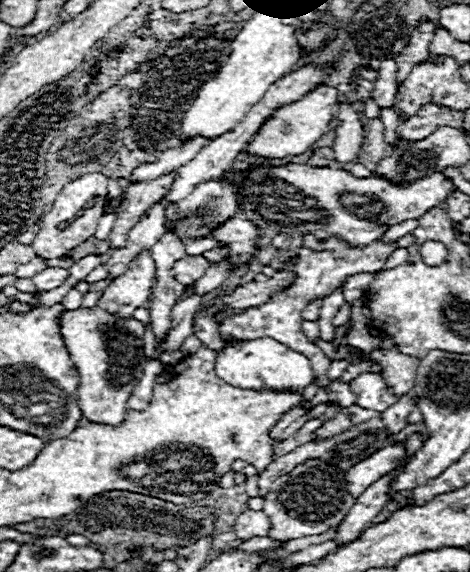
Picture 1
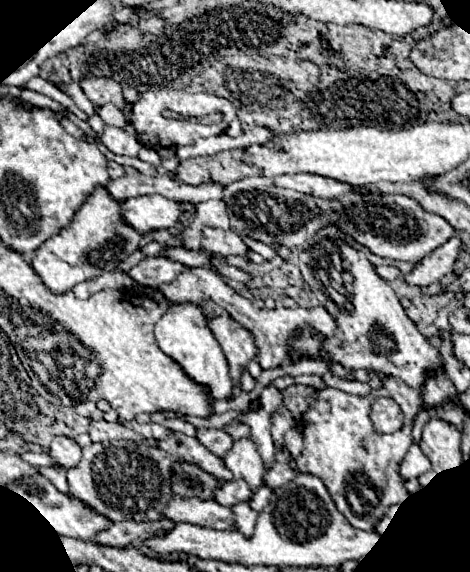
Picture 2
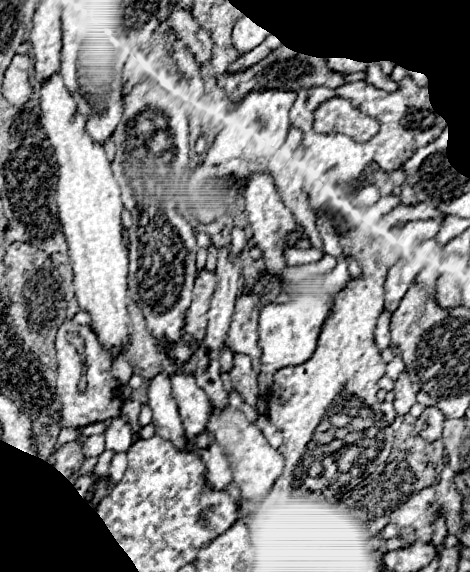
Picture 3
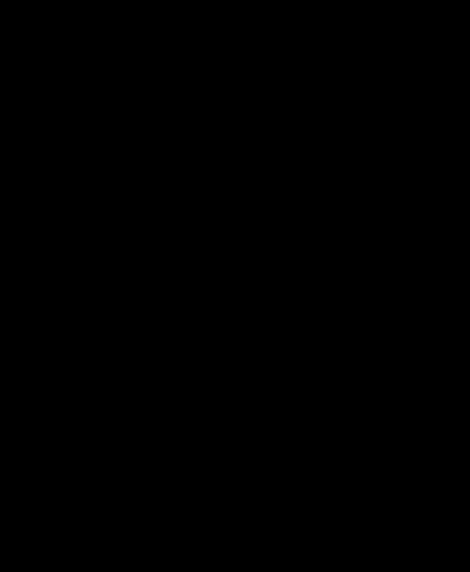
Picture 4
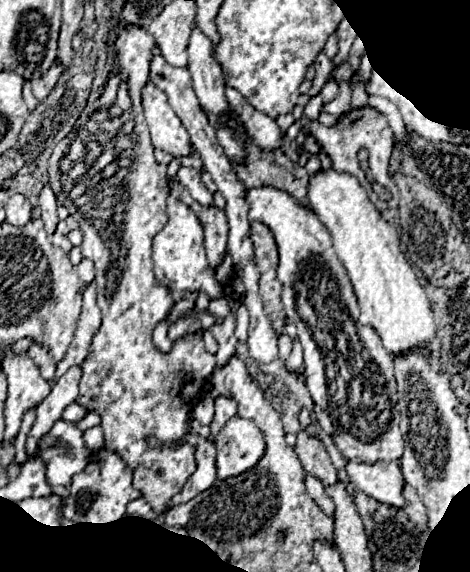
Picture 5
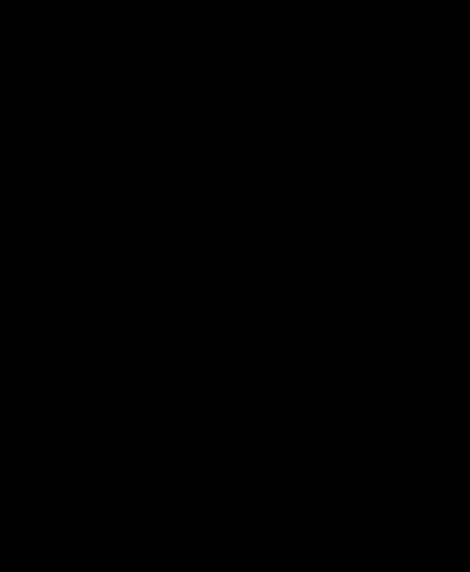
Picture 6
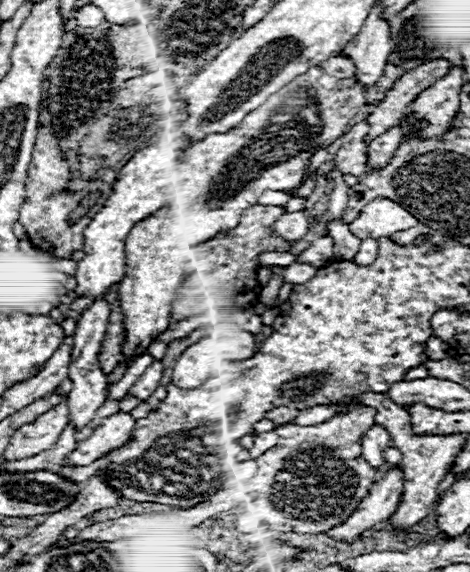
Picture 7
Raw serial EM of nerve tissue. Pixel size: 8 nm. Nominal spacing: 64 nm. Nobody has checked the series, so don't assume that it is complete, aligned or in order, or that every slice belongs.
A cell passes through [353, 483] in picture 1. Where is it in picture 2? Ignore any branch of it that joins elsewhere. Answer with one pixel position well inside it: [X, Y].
[210, 514]

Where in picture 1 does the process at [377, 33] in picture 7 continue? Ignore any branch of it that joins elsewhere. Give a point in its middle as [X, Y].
[349, 133]

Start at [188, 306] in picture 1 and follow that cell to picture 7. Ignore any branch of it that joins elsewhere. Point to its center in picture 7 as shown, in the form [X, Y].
[146, 385]

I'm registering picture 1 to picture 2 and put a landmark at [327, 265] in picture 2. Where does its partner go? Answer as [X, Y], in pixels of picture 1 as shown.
[279, 203]

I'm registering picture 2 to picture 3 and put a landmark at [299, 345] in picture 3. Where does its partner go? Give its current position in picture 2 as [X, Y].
[169, 333]

